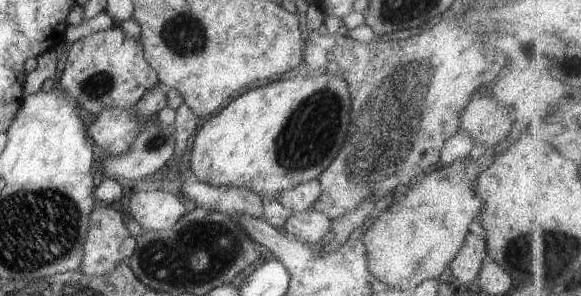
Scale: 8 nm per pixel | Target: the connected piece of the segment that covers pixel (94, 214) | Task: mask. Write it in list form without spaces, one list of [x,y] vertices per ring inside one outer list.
[[[96,205],[88,214],[88,231],[86,241],[83,243],[83,254],[80,264],[80,272],[84,275],[99,276],[113,271],[114,266],[127,261],[135,250],[134,238],[126,227],[127,220],[124,212],[113,205]]]

